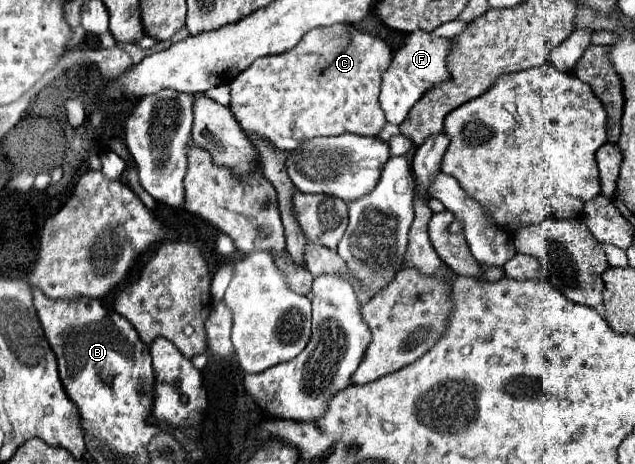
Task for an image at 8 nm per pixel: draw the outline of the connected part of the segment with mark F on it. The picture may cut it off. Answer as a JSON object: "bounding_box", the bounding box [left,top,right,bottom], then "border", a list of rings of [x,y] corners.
{"bounding_box":[380,31,450,125],"border":[[[420,31],[420,33],[410,33],[406,37],[406,43],[396,51],[392,57],[392,63],[388,71],[382,75],[382,93],[380,93],[380,107],[386,113],[386,121],[400,125],[414,103],[436,83],[448,79],[446,71],[446,55],[450,51],[450,41],[448,39],[432,39],[432,33]]]}

